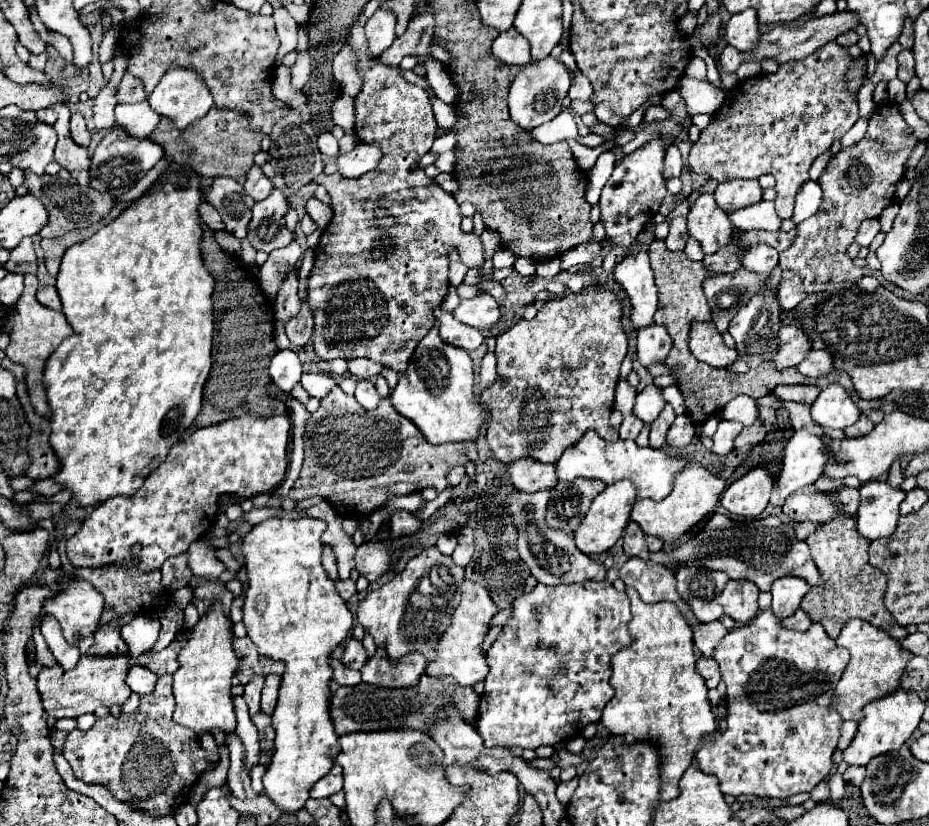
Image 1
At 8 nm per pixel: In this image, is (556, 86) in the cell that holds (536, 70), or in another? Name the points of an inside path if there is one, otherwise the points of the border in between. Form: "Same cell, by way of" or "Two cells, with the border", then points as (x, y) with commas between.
Same cell, by way of (545, 81)

